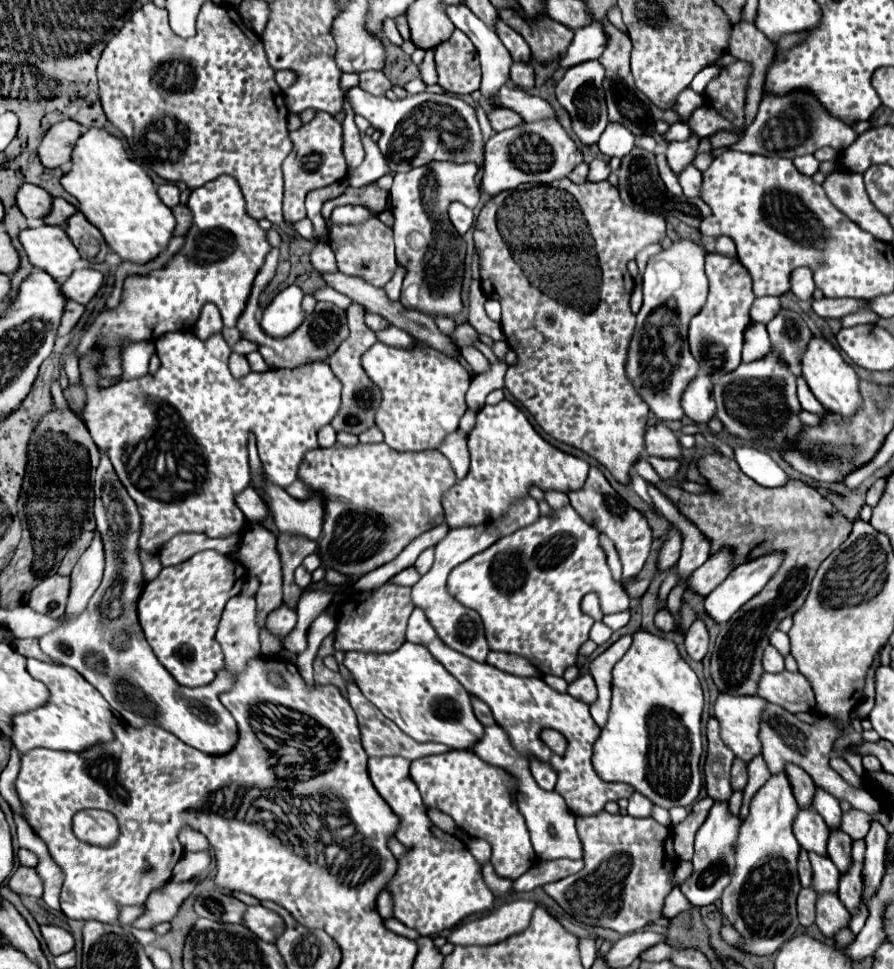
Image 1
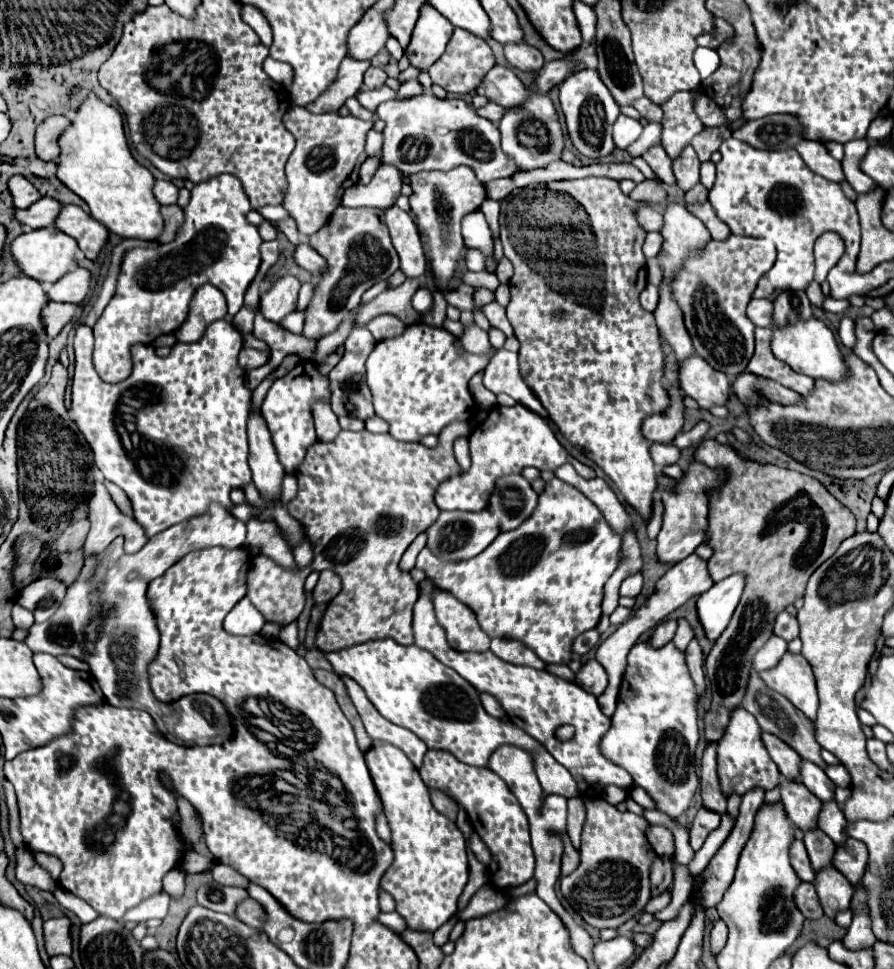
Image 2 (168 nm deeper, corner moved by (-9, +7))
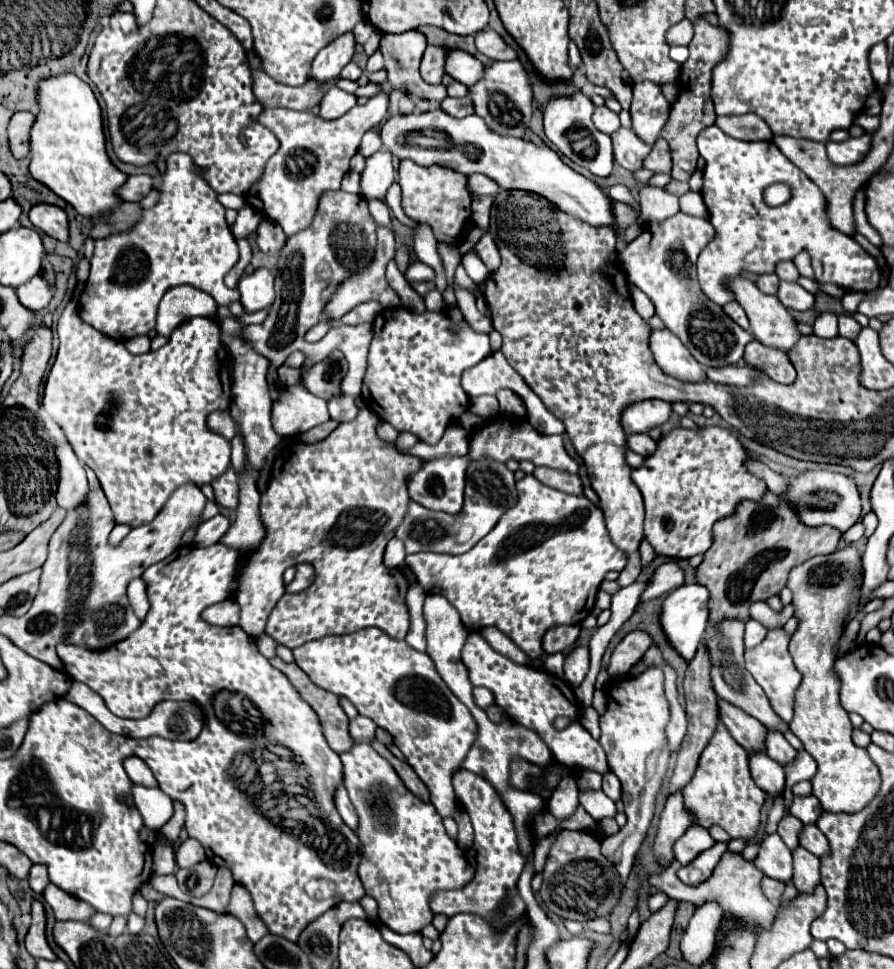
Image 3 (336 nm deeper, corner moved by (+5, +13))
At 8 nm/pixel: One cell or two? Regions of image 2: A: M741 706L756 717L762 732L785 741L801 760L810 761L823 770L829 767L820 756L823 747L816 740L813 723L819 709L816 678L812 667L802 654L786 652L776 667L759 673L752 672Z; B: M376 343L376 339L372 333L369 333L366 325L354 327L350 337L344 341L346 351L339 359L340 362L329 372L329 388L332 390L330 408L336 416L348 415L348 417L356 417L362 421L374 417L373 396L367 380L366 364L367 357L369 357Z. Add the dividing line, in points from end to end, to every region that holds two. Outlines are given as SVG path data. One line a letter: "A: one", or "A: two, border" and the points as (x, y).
A: two, border (758, 673), (759, 678), (769, 688), (783, 694), (806, 717), (812, 720)
B: one

